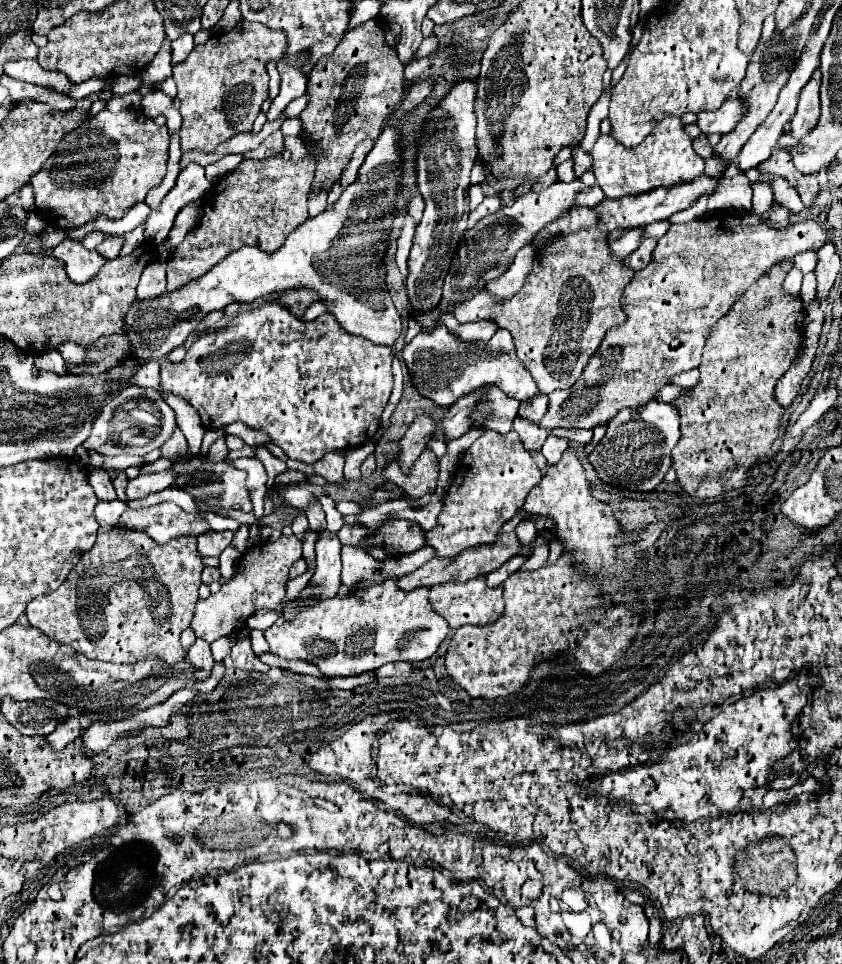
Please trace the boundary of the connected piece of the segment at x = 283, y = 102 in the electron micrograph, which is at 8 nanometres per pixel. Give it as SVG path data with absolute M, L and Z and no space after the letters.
M277 64L277 70L281 76L281 90L267 112L269 120L279 118L279 114L287 108L287 104L291 100L295 100L307 92L307 80L305 80L305 76L301 76L301 72L293 72L293 68L285 68L285 64Z

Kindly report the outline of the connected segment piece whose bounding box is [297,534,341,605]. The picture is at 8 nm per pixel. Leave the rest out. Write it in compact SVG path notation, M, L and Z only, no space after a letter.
M321 534L315 544L317 570L306 589L298 595L298 603L308 600L329 600L335 598L341 586L341 542L333 534Z

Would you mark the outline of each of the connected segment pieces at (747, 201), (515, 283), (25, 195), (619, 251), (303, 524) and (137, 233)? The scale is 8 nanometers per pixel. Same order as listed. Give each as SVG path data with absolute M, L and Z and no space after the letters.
M731 164L725 170L725 180L721 182L721 188L713 192L713 196L707 202L707 214L713 212L751 212L751 182L747 176L737 168L737 164Z
M531 244L525 246L525 248L521 248L517 252L511 268L501 278L489 282L485 290L491 292L497 298L509 298L509 296L513 296L525 284L525 278L527 278L529 270L531 270L531 264L533 264L533 254L535 254L535 248Z
M25 184L17 194L11 194L7 200L9 200L9 204L23 206L27 212L35 210L35 206L33 206L33 188L29 184Z
M631 228L631 230L623 230L621 236L611 236L611 248L613 254L617 254L617 258L625 260L633 250L639 248L639 242L643 240L643 228Z
M299 514L299 516L295 518L295 522L291 524L291 528L293 528L293 532L295 532L297 538L305 540L305 534L307 534L307 530L309 530L309 524L307 524L307 520L305 520L305 514Z
M141 224L137 226L135 230L128 232L127 234L124 235L125 242L120 252L121 256L127 256L131 254L136 247L138 247L145 241L143 230L144 226L143 224Z

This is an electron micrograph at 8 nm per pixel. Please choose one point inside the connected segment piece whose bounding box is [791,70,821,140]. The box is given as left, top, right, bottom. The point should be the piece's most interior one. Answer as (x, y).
(807, 114)

